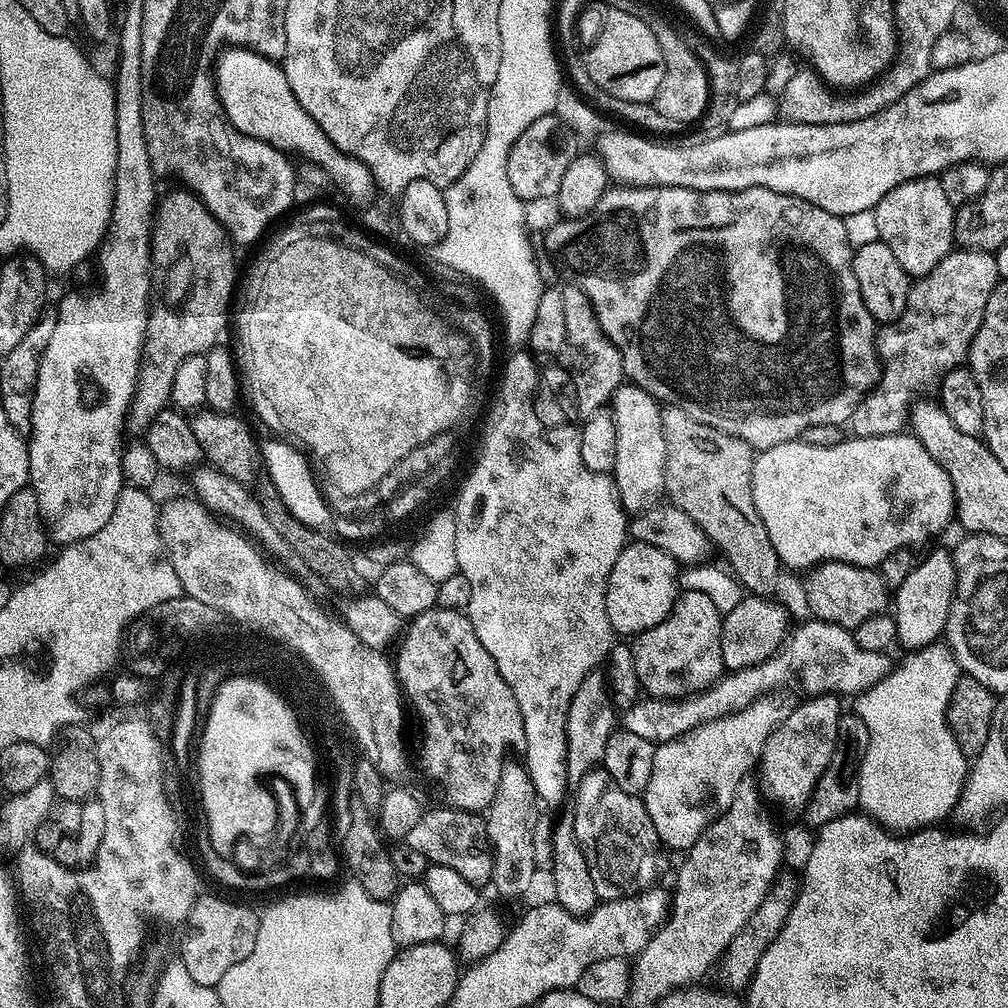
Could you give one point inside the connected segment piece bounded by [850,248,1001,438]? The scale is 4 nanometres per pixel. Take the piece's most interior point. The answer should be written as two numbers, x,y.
945,309

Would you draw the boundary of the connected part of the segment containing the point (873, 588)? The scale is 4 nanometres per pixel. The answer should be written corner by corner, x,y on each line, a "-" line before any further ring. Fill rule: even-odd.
825,560
817,564
807,573
804,580
804,592
808,595
808,608
817,620
825,620
831,624
837,624
843,628
854,630
866,622
866,618
874,618
885,611
890,604
890,586
880,576
876,568
863,568
857,564
847,564
841,560

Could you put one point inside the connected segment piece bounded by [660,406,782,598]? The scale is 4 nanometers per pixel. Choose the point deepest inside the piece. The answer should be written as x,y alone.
708,475

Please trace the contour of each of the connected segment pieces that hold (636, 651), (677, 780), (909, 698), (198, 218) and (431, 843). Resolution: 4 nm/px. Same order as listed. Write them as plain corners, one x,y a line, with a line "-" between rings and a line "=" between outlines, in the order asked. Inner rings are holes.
681,591
668,617
658,626
639,633
636,644
631,645
641,689
658,700
679,700
711,688
726,672
722,662
721,619
721,612
706,594
=
783,691
767,692
765,696
759,696
750,706
743,708
741,712
735,712
729,716
723,716
717,720
706,722
689,732
683,732
678,738
674,738
665,744
656,745
654,754
654,770
650,770
650,782
643,794
643,802
650,818
654,822
654,830
658,834
661,845
668,848
681,848
687,850
698,842
698,838
704,833
717,816
721,816
732,804
734,794
740,785
745,783
748,771
755,769
758,764
760,751
766,746
770,734
786,718
790,718
794,707
794,700
784,696
=
937,642
935,644
927,644
924,648
917,648
909,651
904,661
897,663
892,671
887,672
884,677
874,686
870,686
865,692
859,693
855,697
856,708
855,715
862,718
862,722
866,722
866,730
868,731
868,745
864,751
864,757
860,763
860,785
858,786
858,794
860,795
859,807
863,809
867,815
879,822
883,828
887,828
893,834
907,834
915,832
918,828
930,828
944,822
947,816
951,817
956,810
956,803
960,800
960,795
964,789
964,782
968,779
968,769
970,767
969,757
964,755
964,751
958,746
958,742
954,738
954,734
948,725
948,703
954,694
954,686
959,682
962,675
958,662
952,654
951,648
947,643
=
176,190
169,196
159,197
152,222
152,278
154,295
150,301
146,334
144,335
144,352
140,355
140,373
136,379
136,393
132,406
128,410
126,428
138,438
154,422
158,413
169,407
172,398
174,373
178,366
191,356
202,356
209,348
217,347
224,327
229,327
228,303
232,300
232,287
237,287
236,256
234,245
228,239
228,231
210,214
210,210
200,201
195,192
=
451,806
443,807
432,808
429,812
427,809
421,815
418,826
414,826
414,830
410,830
406,842
414,850
424,854
429,862
449,867
455,873
460,874
466,882
477,886
487,885
492,879
492,844
488,840
488,826
485,817
475,812
461,812
459,808

